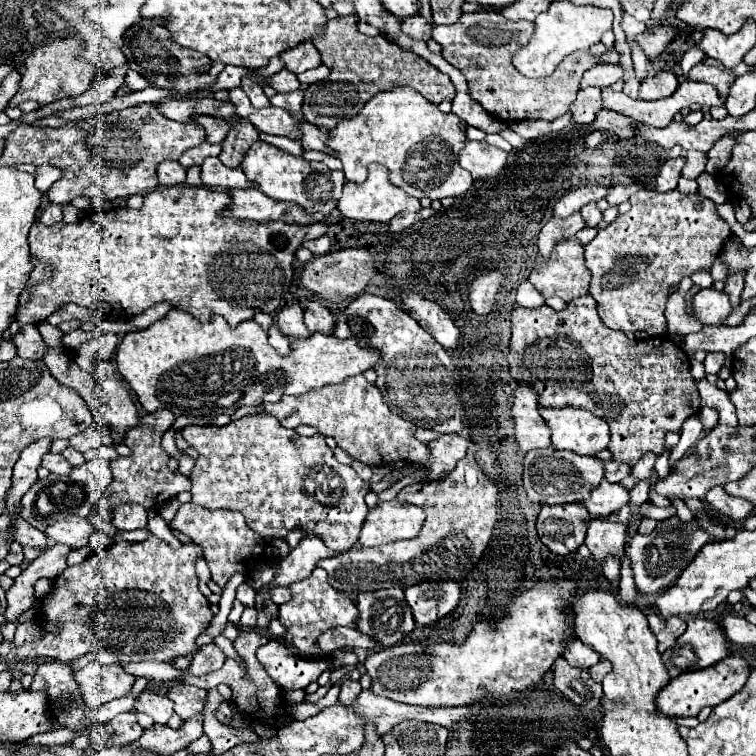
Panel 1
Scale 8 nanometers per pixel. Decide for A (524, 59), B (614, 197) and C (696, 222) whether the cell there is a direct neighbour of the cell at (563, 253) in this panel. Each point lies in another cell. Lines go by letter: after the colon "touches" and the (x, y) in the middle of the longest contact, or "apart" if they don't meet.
A: apart
B: apart
C: touches (587, 269)

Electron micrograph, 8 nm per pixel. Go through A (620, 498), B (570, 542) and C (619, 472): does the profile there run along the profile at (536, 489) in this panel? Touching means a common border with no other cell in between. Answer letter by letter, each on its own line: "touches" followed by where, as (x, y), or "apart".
A: touches (591, 490)
B: touches (561, 503)
C: touches (604, 470)

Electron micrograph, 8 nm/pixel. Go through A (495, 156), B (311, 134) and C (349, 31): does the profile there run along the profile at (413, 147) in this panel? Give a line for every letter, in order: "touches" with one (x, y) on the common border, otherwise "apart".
A: touches (460, 164)
B: touches (327, 141)
C: touches (388, 90)

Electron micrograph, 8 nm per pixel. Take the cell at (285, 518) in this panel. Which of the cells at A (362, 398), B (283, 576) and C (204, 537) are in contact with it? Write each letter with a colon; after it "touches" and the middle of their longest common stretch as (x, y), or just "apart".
A: touches (277, 420)
B: touches (323, 541)
C: touches (231, 510)

